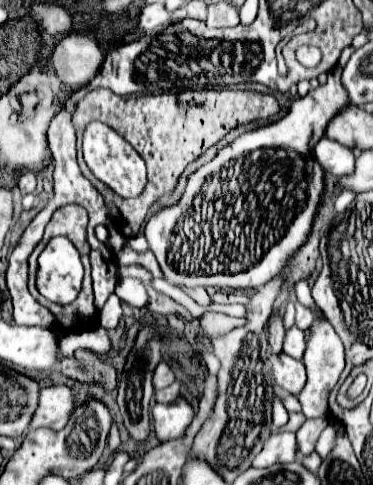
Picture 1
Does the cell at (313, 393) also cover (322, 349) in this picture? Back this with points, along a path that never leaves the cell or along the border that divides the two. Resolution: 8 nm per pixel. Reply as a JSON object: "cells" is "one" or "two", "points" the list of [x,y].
{"cells":"one","points":[[317,374]]}

